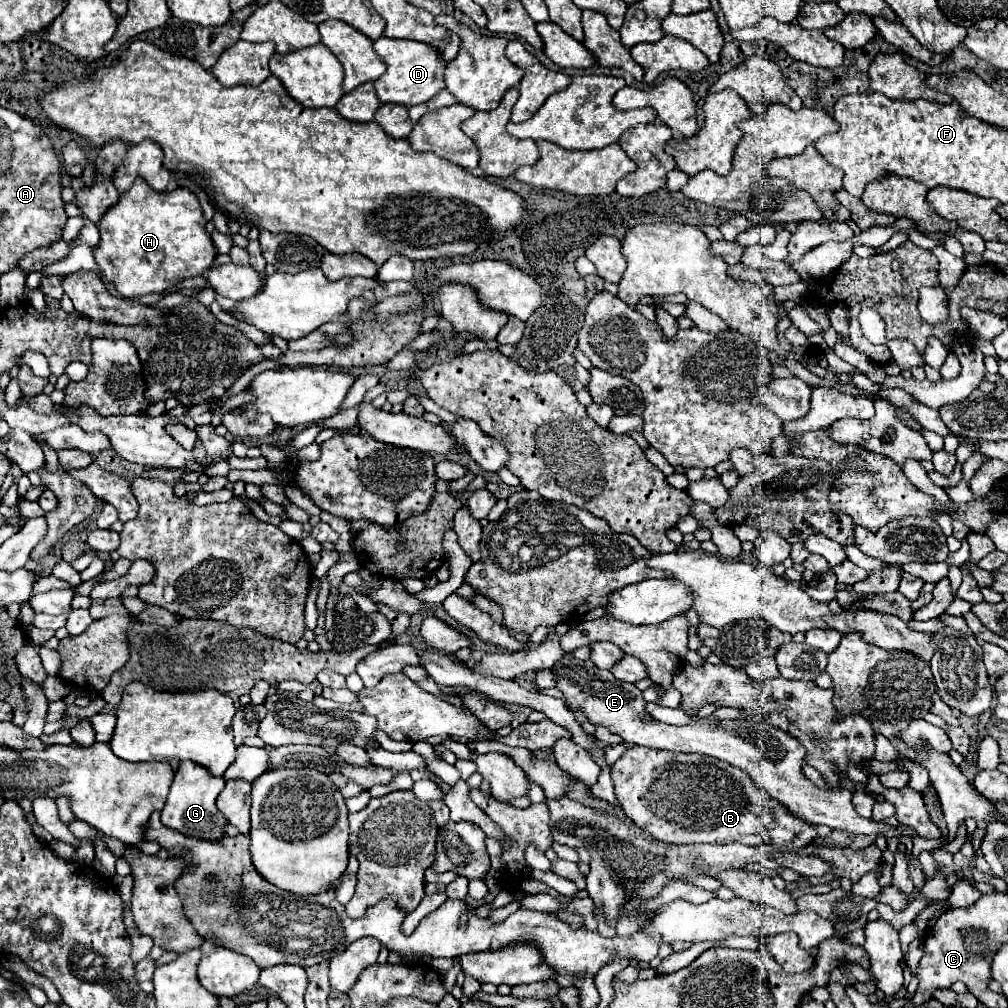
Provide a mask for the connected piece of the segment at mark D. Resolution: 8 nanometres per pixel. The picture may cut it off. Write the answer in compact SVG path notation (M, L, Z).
M378 38L374 42L376 54L388 66L388 70L374 82L376 94L380 102L396 102L404 106L414 106L430 100L438 94L444 86L444 60L438 56L434 48L422 42L412 40L392 40L392 38Z

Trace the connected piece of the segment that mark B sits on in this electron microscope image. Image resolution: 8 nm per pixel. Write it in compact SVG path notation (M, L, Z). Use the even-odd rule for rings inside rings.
M632 746L610 770L622 810L644 832L668 844L740 842L750 846L750 838L758 836L760 844L798 850L816 838L816 830L810 824L792 816L780 802L772 800L762 788L756 788L744 770L710 756Z

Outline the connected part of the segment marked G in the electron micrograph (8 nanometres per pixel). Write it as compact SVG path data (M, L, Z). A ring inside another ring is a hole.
M190 760L180 762L180 768L178 768L178 772L174 776L172 786L170 786L166 806L160 812L162 824L166 828L178 830L184 836L192 836L192 838L202 838L202 840L218 840L218 838L222 838L226 818L220 816L218 810L216 810L216 796L224 790L224 784L226 784L224 778L212 776L200 764L194 764Z

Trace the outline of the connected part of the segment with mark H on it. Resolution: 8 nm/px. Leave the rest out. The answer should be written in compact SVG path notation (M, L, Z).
M136 180L130 190L126 190L116 204L112 204L100 218L98 230L100 230L100 242L94 248L94 260L100 266L102 274L108 282L114 284L114 288L124 298L144 296L152 292L164 292L170 290L176 282L192 278L208 270L214 262L214 246L210 242L210 236L206 234L206 220L202 216L198 198L188 188L176 188L174 192L156 192L154 196L148 196L152 188L144 180Z

